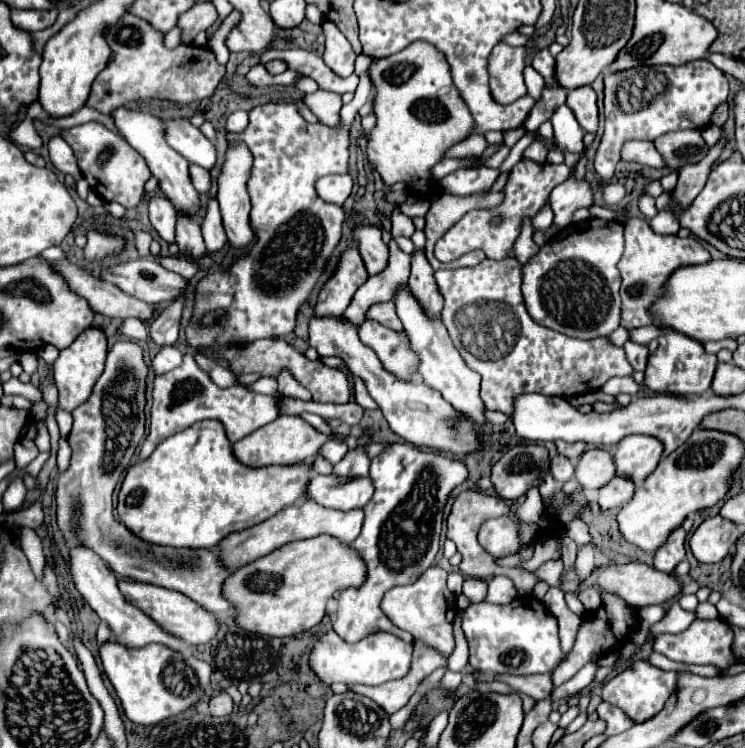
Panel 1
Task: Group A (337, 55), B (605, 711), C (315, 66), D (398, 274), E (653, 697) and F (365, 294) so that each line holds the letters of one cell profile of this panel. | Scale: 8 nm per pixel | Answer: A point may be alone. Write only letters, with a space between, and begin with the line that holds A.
A
B
C
D F
E

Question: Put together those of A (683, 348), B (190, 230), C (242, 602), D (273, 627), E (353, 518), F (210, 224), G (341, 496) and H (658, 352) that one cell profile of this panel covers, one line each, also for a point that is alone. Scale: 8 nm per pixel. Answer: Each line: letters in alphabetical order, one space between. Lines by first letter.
A H
B
C D
E
F
G

